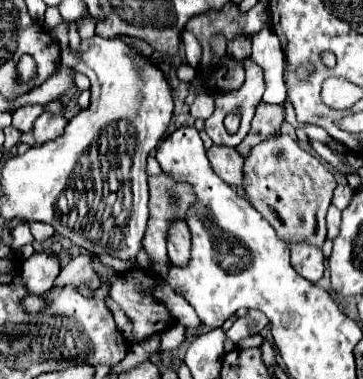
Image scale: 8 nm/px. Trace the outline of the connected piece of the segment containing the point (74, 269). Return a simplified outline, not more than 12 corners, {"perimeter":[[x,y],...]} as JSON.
{"perimeter":[[92,253],[62,267],[56,286],[88,284],[97,290],[102,278],[91,265]]}

